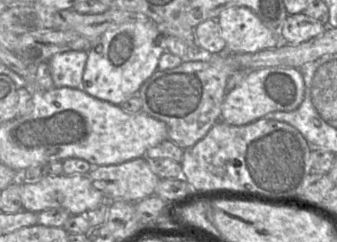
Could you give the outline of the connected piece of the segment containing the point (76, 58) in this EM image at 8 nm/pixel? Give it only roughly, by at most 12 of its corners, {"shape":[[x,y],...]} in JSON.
{"shape":[[68,51],[48,61],[54,87],[83,90],[88,52]]}

